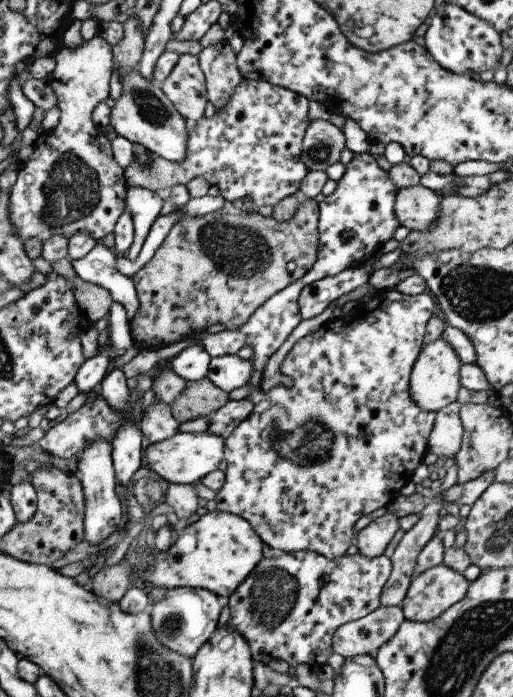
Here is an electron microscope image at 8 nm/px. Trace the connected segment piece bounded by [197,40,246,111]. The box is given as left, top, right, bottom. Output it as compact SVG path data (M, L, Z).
M227 40L203 48L197 57L207 82L207 100L214 104L217 111L246 78L240 72L237 54Z

